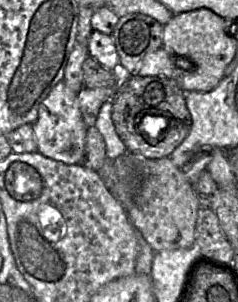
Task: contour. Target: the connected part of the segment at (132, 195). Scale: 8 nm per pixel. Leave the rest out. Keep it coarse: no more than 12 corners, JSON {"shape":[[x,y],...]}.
{"shape":[[169,157],[97,171],[155,252],[195,246],[194,187]]}

